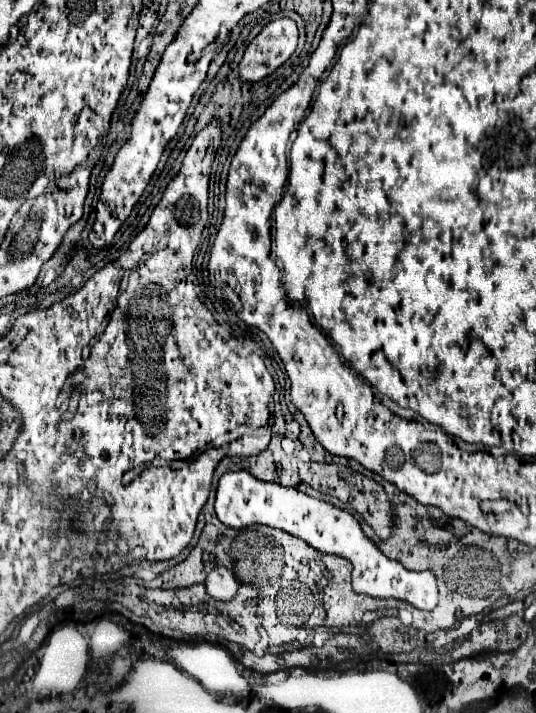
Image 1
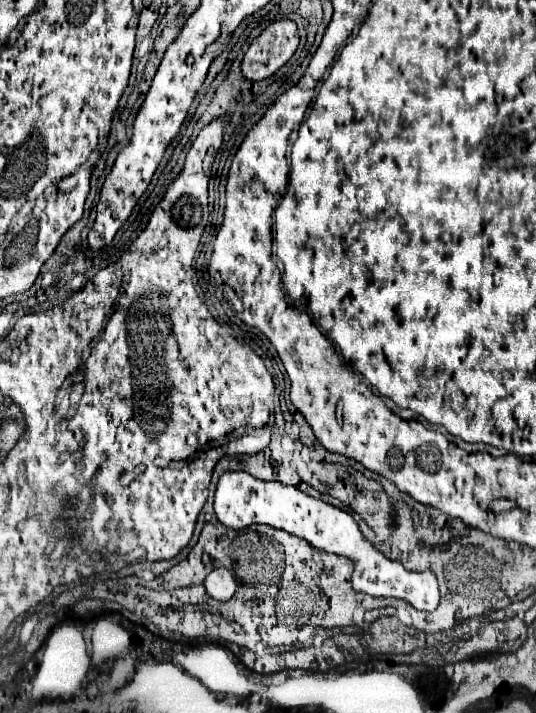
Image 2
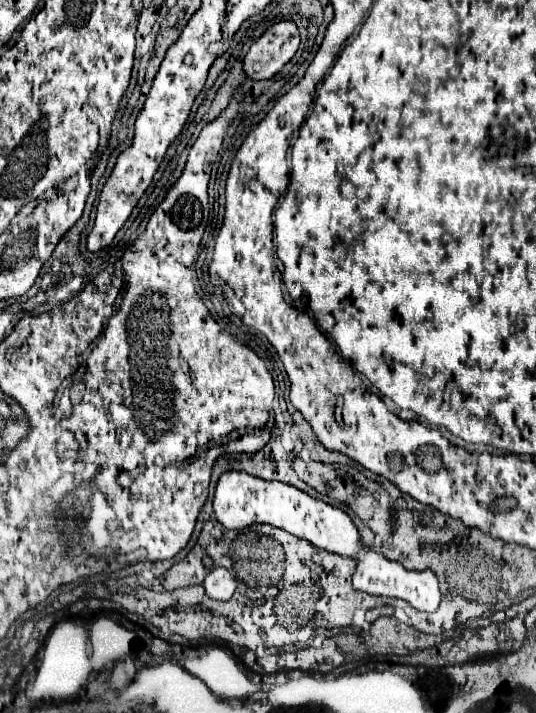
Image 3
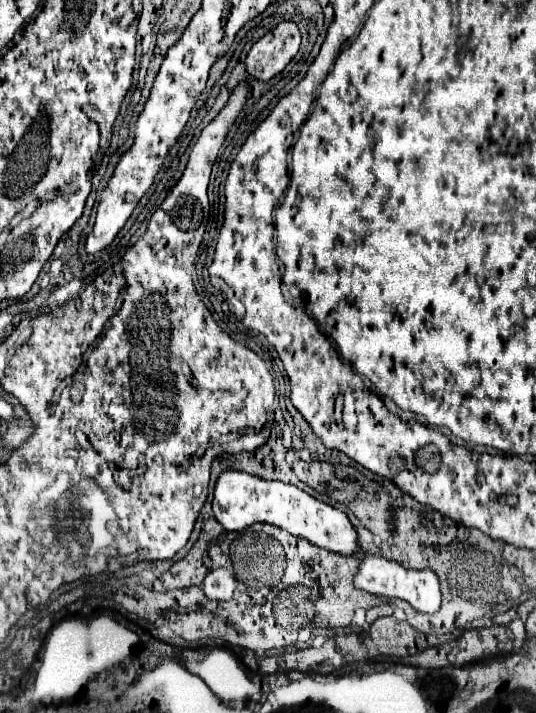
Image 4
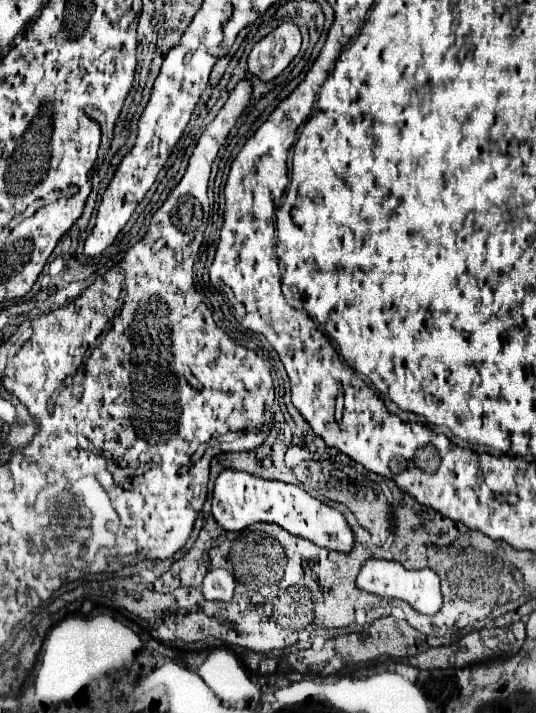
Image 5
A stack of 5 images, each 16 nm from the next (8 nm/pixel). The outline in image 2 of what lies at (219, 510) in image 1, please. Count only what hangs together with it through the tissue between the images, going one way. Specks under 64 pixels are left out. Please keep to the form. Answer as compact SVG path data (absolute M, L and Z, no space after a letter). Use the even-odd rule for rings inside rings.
M224 472L222 478L218 480L214 510L218 520L228 528L242 530L254 522L268 524L306 540L310 546L322 552L338 554L352 560L354 562L352 586L356 592L364 592L376 598L398 598L426 612L432 612L438 606L440 600L438 580L430 570L410 572L400 562L388 560L382 552L374 548L374 544L370 544L362 536L352 514L322 500L316 500L300 492L298 488L284 486L280 482L264 482L248 472Z

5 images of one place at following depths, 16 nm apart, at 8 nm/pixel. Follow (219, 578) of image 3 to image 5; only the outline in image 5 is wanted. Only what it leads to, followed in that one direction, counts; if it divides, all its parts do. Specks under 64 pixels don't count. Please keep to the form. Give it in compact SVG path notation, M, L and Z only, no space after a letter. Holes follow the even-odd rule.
M216 568L216 570L210 570L202 582L202 592L208 600L222 600L222 602L228 602L232 600L232 594L234 594L234 588L236 588L236 580L234 576L224 570L224 568Z

